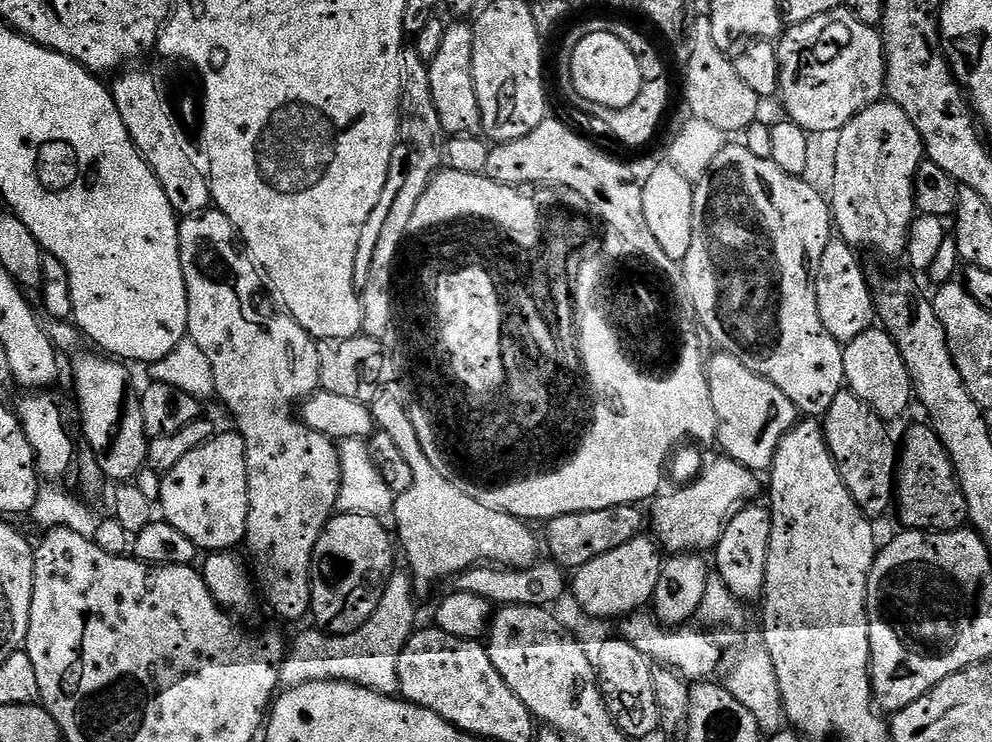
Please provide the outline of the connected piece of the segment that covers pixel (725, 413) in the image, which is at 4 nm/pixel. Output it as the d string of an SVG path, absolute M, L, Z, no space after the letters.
M717 351L713 360L706 364L708 374L708 389L710 390L710 402L714 402L714 414L716 415L716 440L727 459L746 466L757 474L767 473L774 462L774 454L782 442L782 438L798 422L796 416L796 404L775 384L767 380L757 369L750 366L742 366L738 358L734 358L729 352Z

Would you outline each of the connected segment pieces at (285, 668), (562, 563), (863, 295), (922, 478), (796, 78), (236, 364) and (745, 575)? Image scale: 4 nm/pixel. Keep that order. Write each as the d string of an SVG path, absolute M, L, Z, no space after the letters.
M393 571L392 576L386 582L384 593L374 610L374 614L370 614L370 618L362 626L358 626L358 630L341 636L329 636L328 633L319 630L302 633L293 644L291 641L290 647L285 653L284 661L280 666L281 683L285 687L293 688L299 684L318 682L319 680L345 680L351 684L381 692L383 696L396 696L400 691L398 658L417 627L416 596L412 593L412 588L414 589L414 581L407 571Z
M623 504L622 506L610 506L606 510L586 510L574 514L562 514L547 521L548 528L542 532L542 540L548 543L548 552L553 561L561 569L575 570L586 566L586 562L594 562L601 554L609 550L618 550L618 546L626 546L630 538L641 535L646 524L646 516L640 513L641 509L635 504Z
M834 238L822 254L822 262L816 279L816 297L820 317L835 340L847 342L868 331L874 324L874 292L868 289L868 276L860 265L857 249Z
M924 424L909 430L898 452L898 487L894 496L898 508L900 504L900 520L904 523L901 525L922 532L955 532L965 527L968 520L966 498L940 435L935 428Z
M845 6L835 8L810 22L791 25L776 44L778 70L780 71L780 91L778 100L784 103L787 119L795 122L809 134L832 132L839 134L862 110L872 104L879 104L886 96L888 68L884 65L884 38L872 28L867 19L861 18Z
M207 210L199 216L186 216L180 220L180 261L184 271L186 282L186 294L188 295L188 335L187 339L193 340L202 354L206 354L210 361L210 370L214 370L214 386L216 396L226 407L232 411L236 419L235 431L240 433L244 440L246 450L246 474L248 475L248 535L246 537L247 555L250 557L251 567L254 569L254 580L264 591L268 604L284 620L300 620L309 615L312 607L312 555L314 546L322 534L322 530L328 525L334 513L337 511L336 499L340 489L342 470L340 469L340 450L337 441L326 438L326 434L318 434L318 430L310 430L303 420L294 415L294 405L303 402L320 388L320 367L318 366L317 341L302 327L299 322L293 320L287 312L281 310L274 303L273 297L266 291L265 281L251 259L242 251L241 241L238 239L236 227L219 210Z
M752 502L732 513L728 523L724 525L724 533L716 544L714 555L714 572L726 582L730 594L737 596L741 602L759 601L764 595L766 582L766 558L770 546L770 530L772 529L772 513L760 502Z

